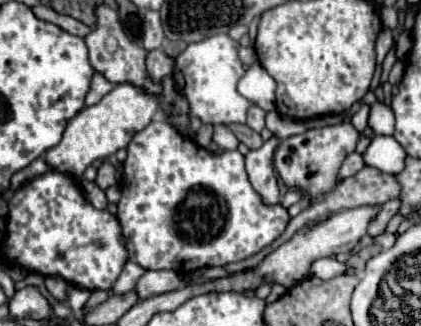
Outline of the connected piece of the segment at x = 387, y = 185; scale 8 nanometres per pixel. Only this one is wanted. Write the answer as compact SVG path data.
M366 166L366 168L362 168L356 176L350 176L350 178L346 178L346 180L342 180L342 182L338 184L338 188L336 188L334 192L330 192L326 198L322 198L320 202L312 204L310 208L302 210L296 218L292 218L292 220L288 222L286 230L284 230L270 246L266 246L262 252L258 252L258 254L246 258L246 260L242 260L242 262L232 264L232 266L230 266L230 272L226 272L224 268L220 268L220 276L230 276L230 274L236 274L236 272L244 272L244 270L256 268L256 266L262 262L264 256L268 256L270 252L274 252L282 242L288 242L302 226L306 226L308 222L314 222L316 218L324 218L324 216L328 216L330 212L338 212L338 210L346 210L346 208L358 208L358 206L364 206L364 204L384 204L384 202L388 202L390 198L398 198L400 192L402 192L402 186L400 186L400 182L398 182L398 178L396 178L394 174L384 174L384 172L376 170L376 168Z

